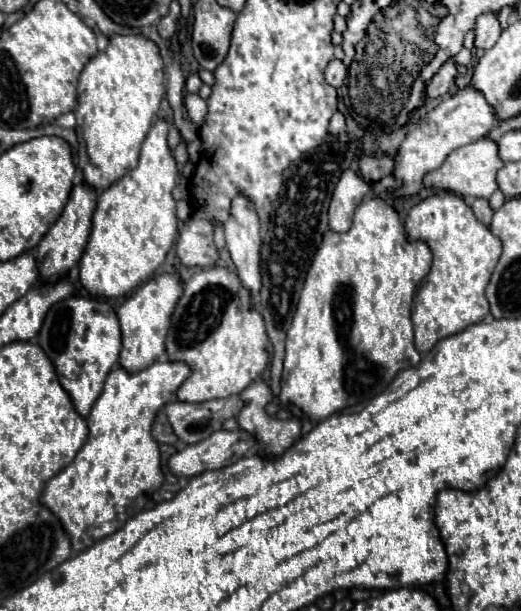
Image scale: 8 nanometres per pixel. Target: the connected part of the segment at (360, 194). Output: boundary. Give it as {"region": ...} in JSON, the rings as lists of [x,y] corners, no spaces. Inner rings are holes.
{"region":[[[345,170],[341,180],[335,186],[331,204],[329,204],[329,230],[347,232],[353,222],[355,208],[371,194],[371,186],[363,182],[353,170]]]}

